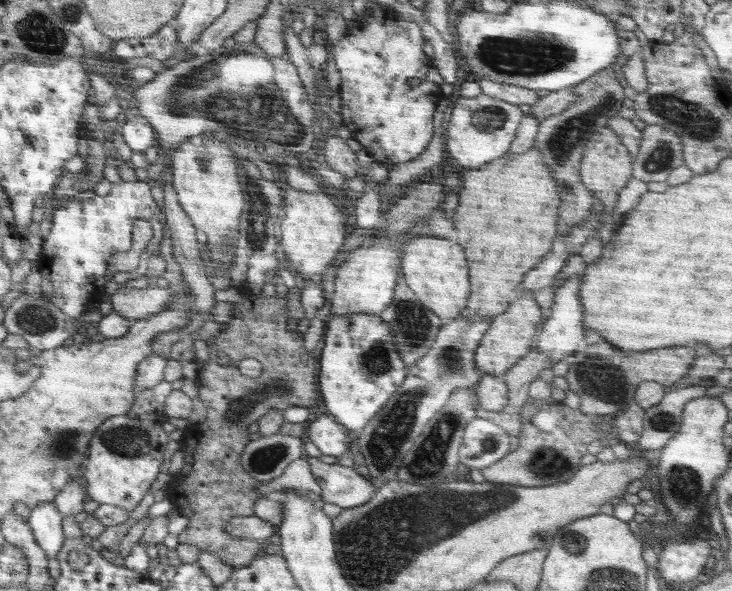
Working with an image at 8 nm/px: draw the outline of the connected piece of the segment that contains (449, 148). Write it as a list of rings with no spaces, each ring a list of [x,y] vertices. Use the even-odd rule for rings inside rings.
[[[480,93],[474,98],[460,97],[452,108],[447,122],[445,156],[450,168],[459,172],[485,167],[486,164],[502,158],[517,138],[521,120],[527,113],[518,105],[495,96]]]

